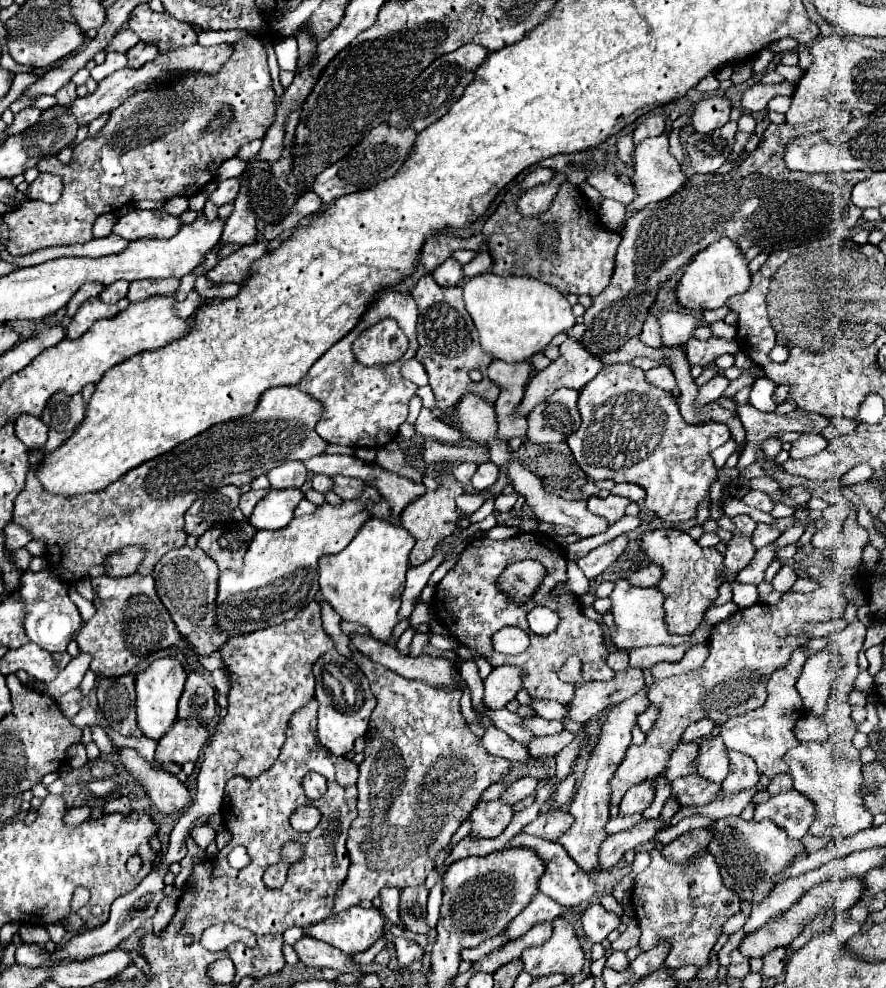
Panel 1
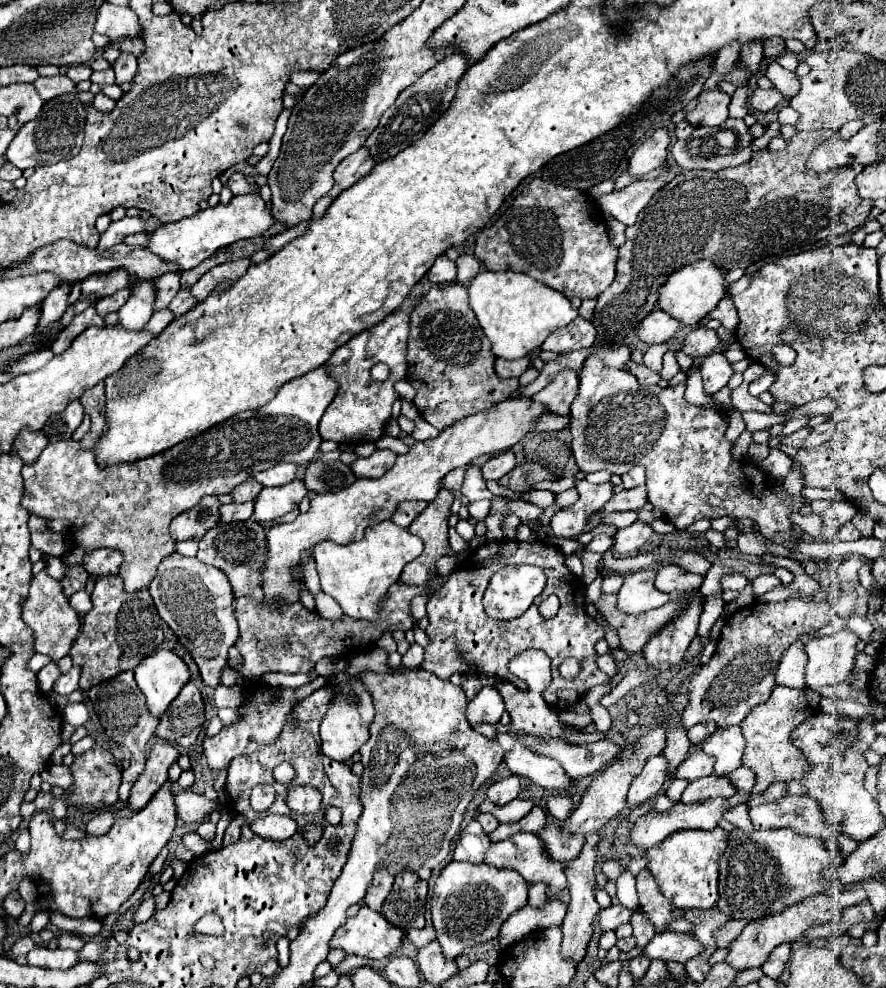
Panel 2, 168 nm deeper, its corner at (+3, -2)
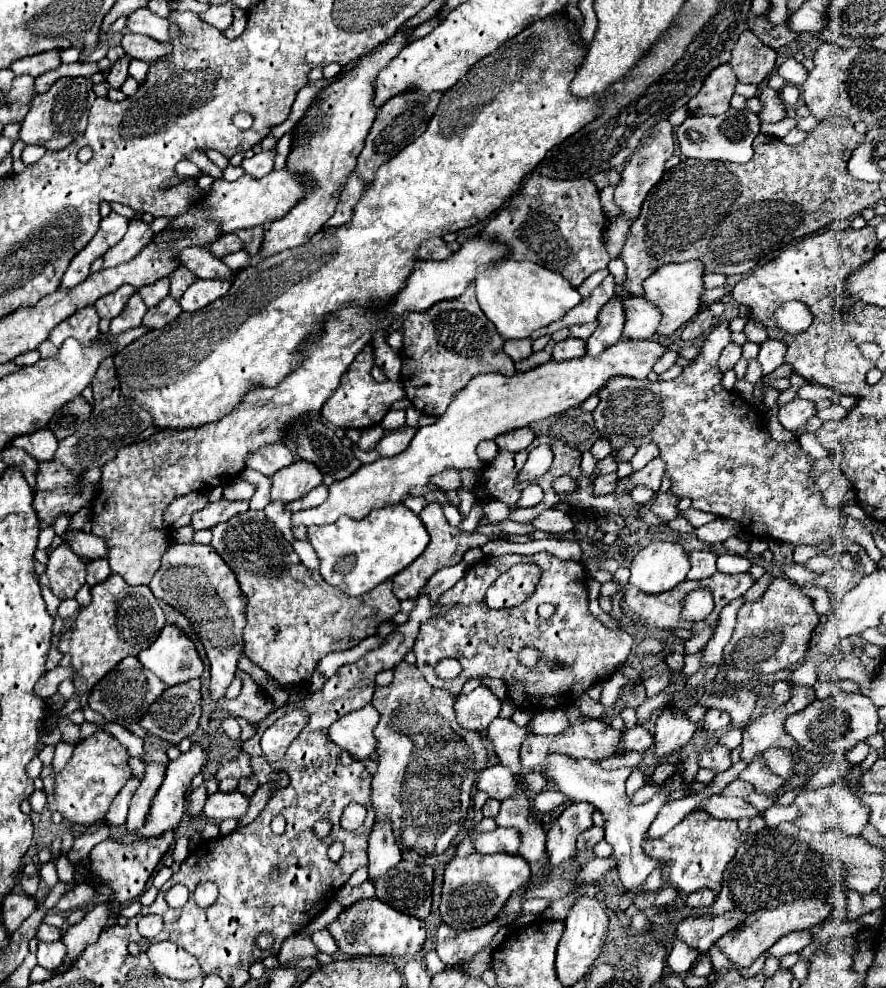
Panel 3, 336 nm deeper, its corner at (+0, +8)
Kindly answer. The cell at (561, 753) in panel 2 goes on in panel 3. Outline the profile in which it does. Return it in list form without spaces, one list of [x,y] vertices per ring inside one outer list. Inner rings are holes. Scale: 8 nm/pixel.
[[[634,726],[626,732],[622,732],[620,736],[620,742],[618,742],[618,748],[616,748],[616,754],[628,754],[628,752],[646,752],[650,750],[650,746],[654,744],[654,738],[652,734],[644,728],[644,726]]]

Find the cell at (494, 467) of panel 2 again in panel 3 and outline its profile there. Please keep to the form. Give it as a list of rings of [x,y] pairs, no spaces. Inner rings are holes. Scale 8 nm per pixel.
[[[526,428],[526,430],[514,430],[514,434],[502,434],[502,438],[496,438],[496,446],[498,450],[506,450],[506,452],[520,452],[526,450],[534,440],[534,434]]]

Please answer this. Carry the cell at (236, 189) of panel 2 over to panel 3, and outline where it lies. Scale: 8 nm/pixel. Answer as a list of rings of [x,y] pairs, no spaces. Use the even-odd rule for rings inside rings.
[[[274,150],[272,152],[258,152],[254,154],[252,158],[244,158],[242,162],[242,168],[248,176],[252,178],[262,178],[266,176],[268,172],[272,172],[272,162],[274,160]]]

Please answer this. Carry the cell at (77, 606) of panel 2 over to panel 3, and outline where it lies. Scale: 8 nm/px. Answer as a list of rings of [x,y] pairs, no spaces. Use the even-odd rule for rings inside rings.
[[[62,600],[62,604],[60,604],[60,608],[58,608],[58,614],[60,614],[60,618],[70,618],[70,616],[74,616],[74,614],[78,614],[82,610],[82,606],[78,604],[78,600]]]

